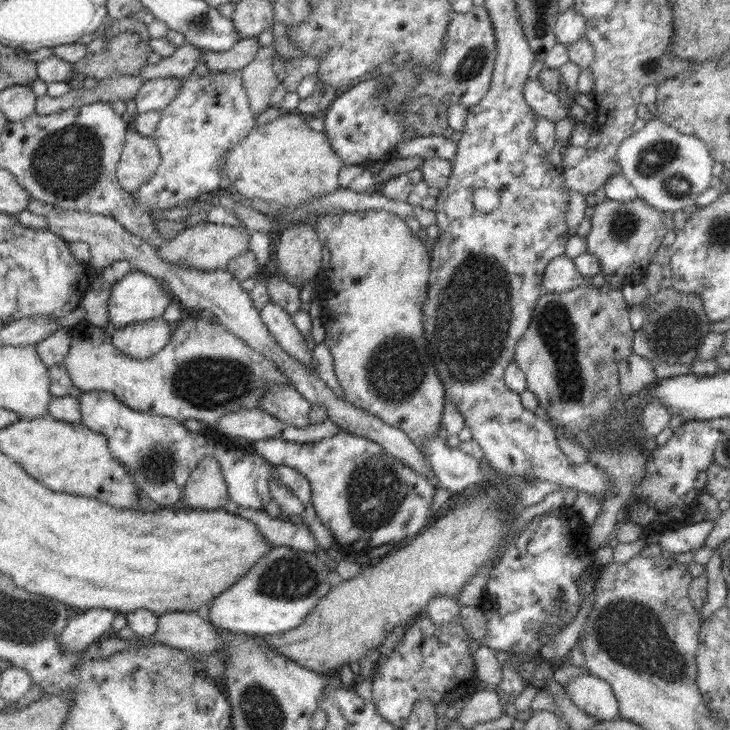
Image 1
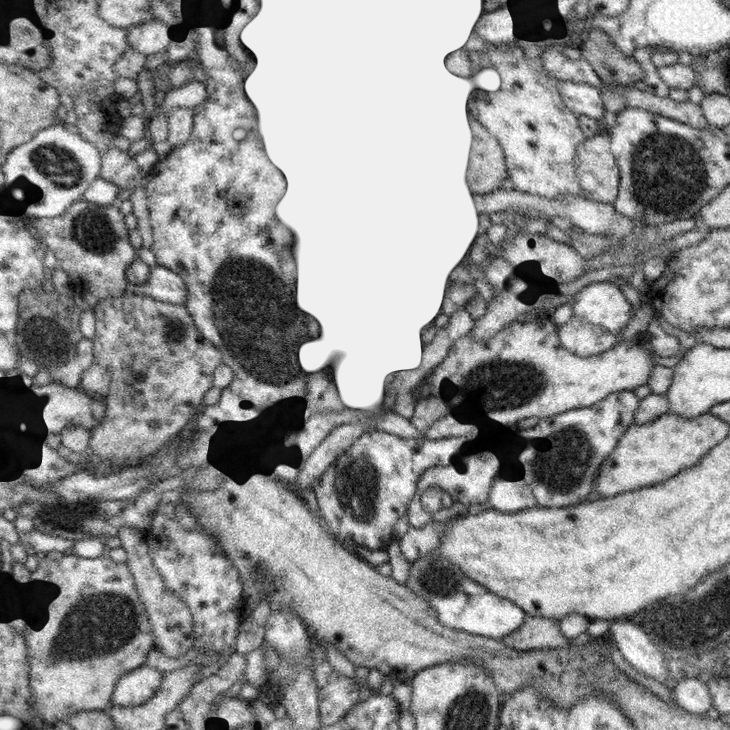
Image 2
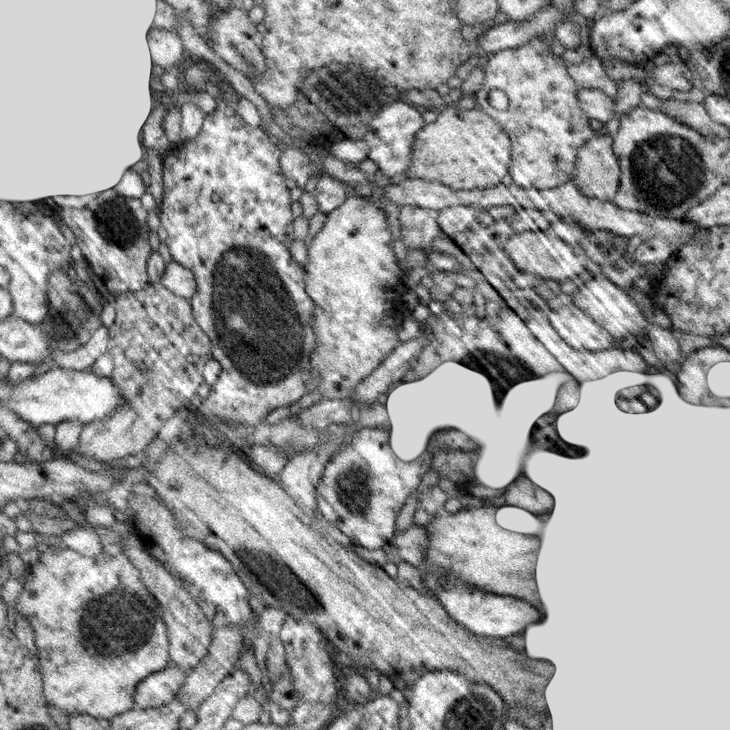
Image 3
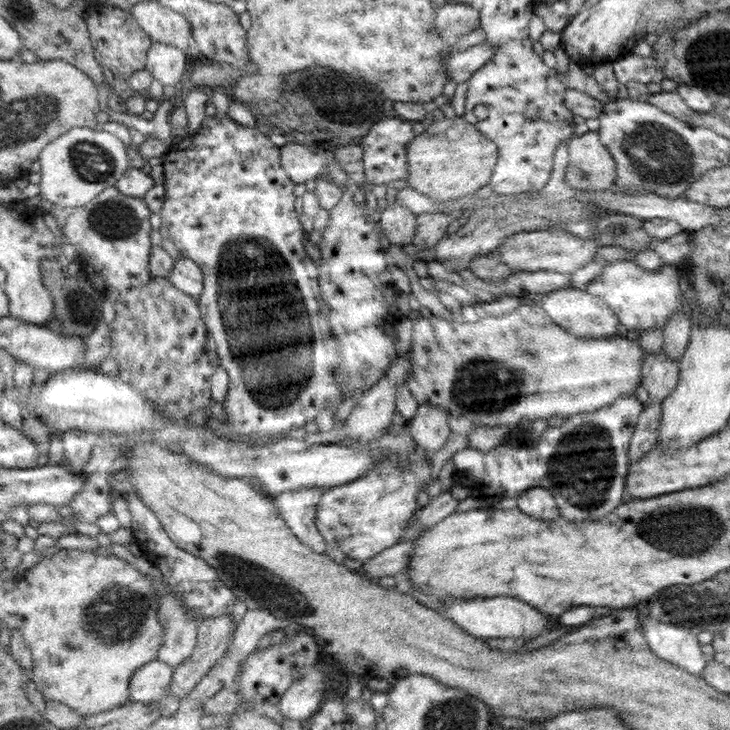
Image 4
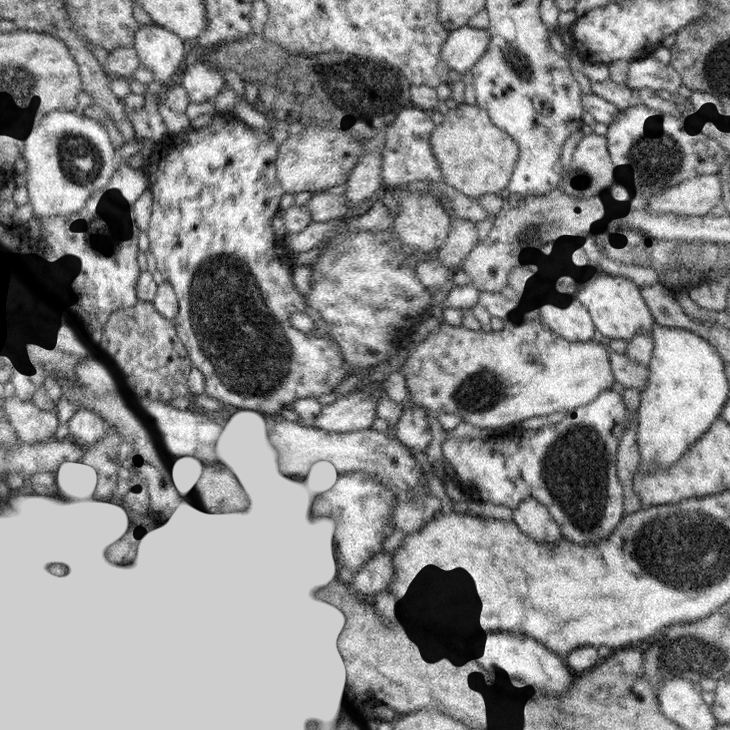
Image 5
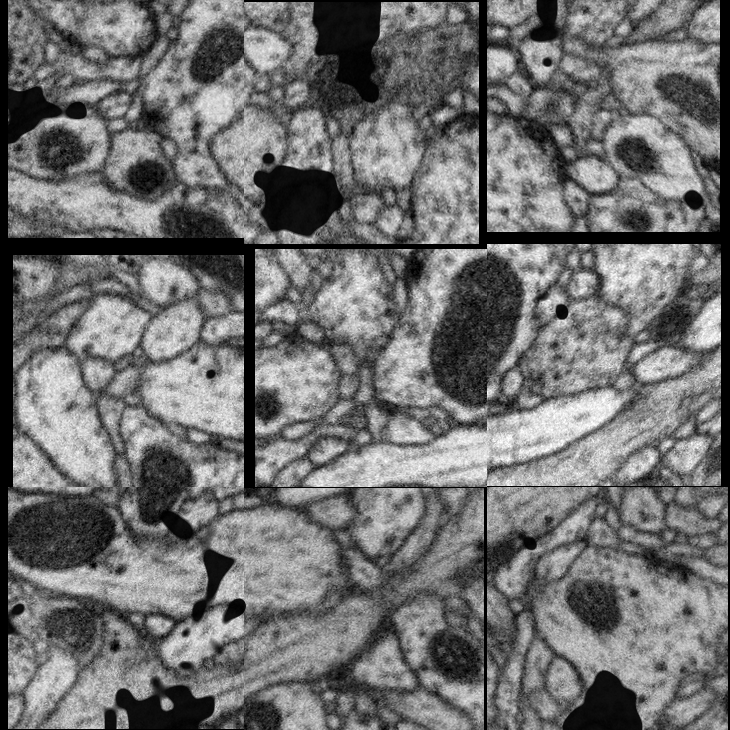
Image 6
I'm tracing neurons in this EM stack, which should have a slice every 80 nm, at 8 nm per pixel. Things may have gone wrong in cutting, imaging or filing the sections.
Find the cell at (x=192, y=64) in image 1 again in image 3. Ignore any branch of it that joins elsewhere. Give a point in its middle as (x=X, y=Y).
(x=588, y=75)

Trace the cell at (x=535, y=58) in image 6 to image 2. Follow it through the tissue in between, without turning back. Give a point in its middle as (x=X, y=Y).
(x=149, y=36)

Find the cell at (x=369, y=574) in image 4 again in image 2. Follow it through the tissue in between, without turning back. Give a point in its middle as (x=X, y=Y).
(x=417, y=542)

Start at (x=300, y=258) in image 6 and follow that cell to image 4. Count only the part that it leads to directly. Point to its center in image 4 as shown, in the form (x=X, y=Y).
(x=431, y=227)

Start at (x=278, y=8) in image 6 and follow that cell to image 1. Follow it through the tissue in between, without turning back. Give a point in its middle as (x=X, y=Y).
(x=253, y=15)

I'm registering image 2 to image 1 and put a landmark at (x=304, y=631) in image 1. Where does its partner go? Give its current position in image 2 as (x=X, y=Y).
(x=426, y=630)

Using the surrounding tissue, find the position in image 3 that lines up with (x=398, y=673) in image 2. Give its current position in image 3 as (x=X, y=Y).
(x=402, y=673)

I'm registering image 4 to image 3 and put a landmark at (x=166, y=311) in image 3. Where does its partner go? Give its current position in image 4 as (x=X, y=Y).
(x=170, y=307)

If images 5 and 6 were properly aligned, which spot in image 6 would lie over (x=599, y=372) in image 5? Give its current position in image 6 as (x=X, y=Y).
(x=137, y=391)

